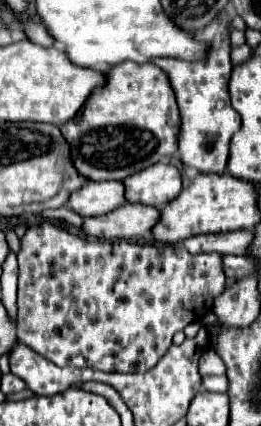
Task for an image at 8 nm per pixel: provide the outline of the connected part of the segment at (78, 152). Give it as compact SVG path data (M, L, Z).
M121 62L121 66L111 66L105 74L107 82L95 88L83 108L77 112L75 118L67 120L59 126L63 138L69 144L71 162L79 176L87 180L125 180L129 174L125 172L139 172L147 166L159 162L161 156L173 154L177 150L177 130L179 130L179 114L173 92L169 90L167 74L157 68L155 64L137 64L137 62Z

